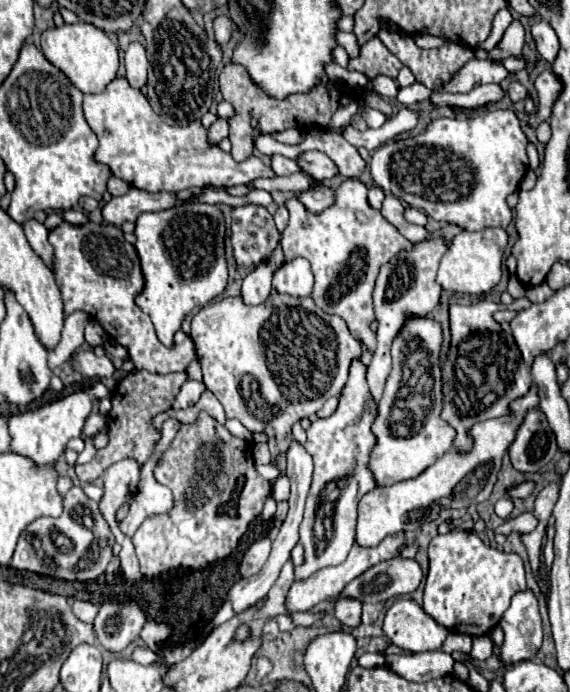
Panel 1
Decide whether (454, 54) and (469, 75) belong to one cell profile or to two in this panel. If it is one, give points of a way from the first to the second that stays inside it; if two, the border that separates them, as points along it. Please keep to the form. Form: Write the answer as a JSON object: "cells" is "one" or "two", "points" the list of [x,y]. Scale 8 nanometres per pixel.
{"cells":"two","points":[[443,90],[445,88],[445,85],[452,79],[452,76],[454,76],[456,72],[459,72],[470,60],[472,60],[472,58],[475,58]]}

